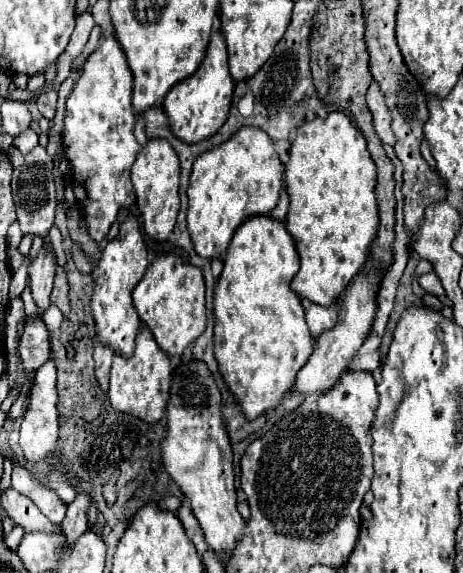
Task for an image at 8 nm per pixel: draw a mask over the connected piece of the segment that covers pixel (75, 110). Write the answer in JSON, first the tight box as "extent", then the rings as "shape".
{"extent":[63,35,143,243],"shape":[[[115,35],[105,37],[95,53],[89,55],[79,81],[73,85],[65,103],[63,147],[71,171],[85,171],[85,181],[73,187],[79,205],[83,207],[87,231],[95,243],[101,243],[109,233],[121,207],[129,207],[135,201],[135,189],[131,185],[131,165],[137,153],[143,149],[135,135],[135,113],[131,105],[131,71]]]}

